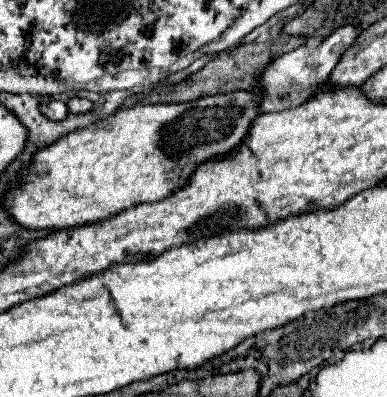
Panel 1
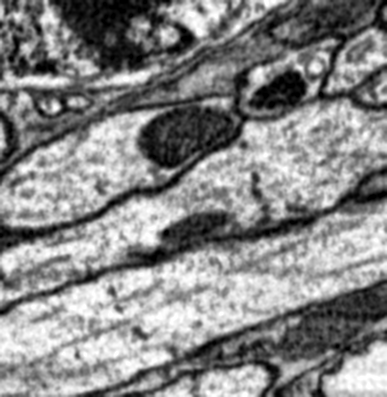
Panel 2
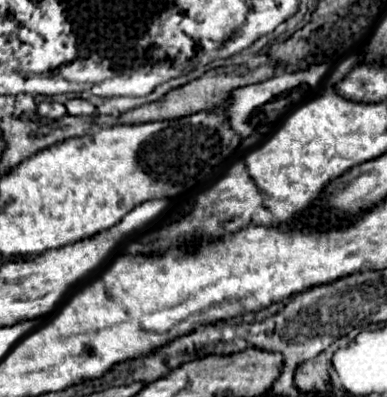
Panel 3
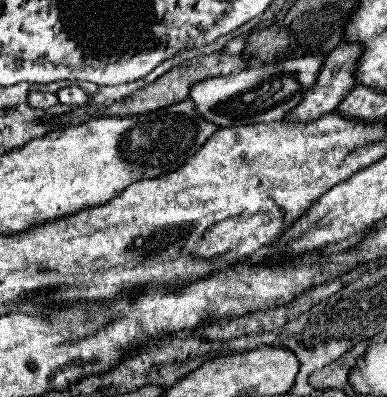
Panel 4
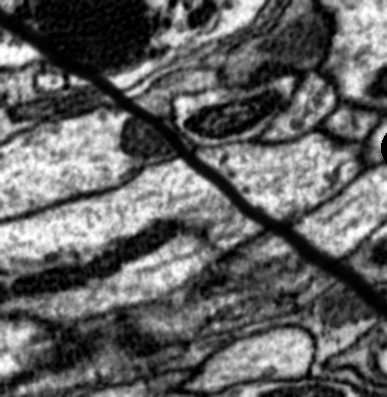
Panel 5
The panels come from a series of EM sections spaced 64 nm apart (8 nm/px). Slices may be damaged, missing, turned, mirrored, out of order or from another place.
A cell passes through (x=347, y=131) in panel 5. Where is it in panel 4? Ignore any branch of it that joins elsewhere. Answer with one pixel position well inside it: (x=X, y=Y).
(x=366, y=105)

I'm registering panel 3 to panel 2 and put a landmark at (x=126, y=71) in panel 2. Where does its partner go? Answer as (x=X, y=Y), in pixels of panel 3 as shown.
(x=133, y=80)

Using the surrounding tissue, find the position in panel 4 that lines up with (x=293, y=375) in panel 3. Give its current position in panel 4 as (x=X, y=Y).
(x=299, y=383)

